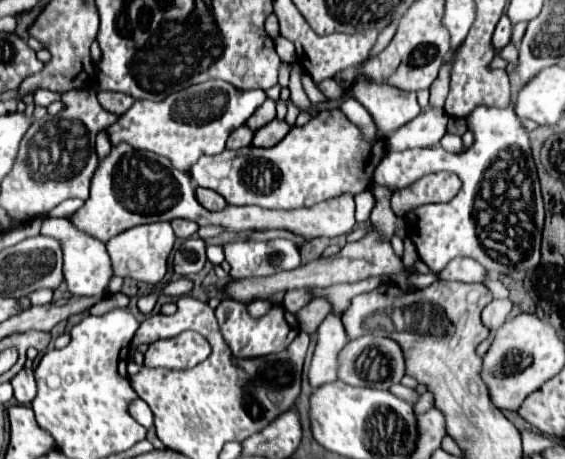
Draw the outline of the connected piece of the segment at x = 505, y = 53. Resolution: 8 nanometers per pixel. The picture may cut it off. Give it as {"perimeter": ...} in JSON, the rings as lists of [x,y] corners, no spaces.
{"perimeter":[[[506,45],[502,51],[500,51],[500,57],[508,61],[508,69],[512,69],[514,65],[518,65],[518,47],[516,45]]]}

